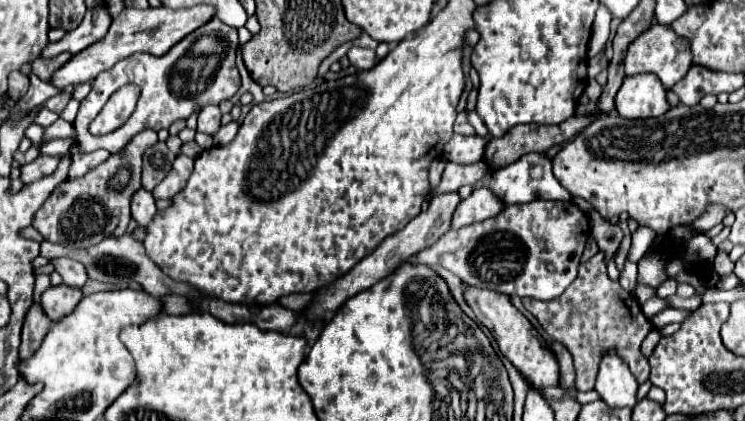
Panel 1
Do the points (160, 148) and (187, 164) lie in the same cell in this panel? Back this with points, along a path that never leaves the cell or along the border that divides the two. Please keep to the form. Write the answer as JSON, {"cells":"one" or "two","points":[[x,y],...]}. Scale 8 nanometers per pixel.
{"cells":"two","points":[[151,192],[169,174],[169,171],[171,171],[171,169],[173,168],[173,163],[175,162],[176,156]]}

